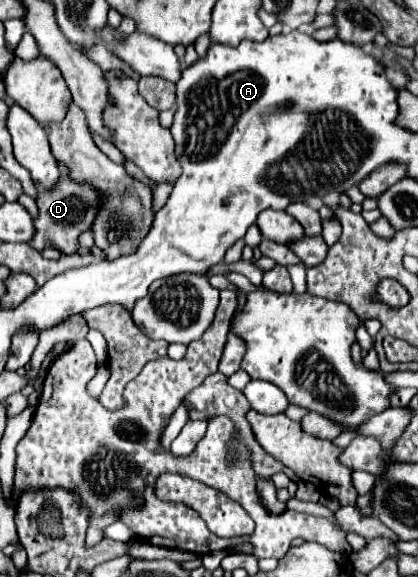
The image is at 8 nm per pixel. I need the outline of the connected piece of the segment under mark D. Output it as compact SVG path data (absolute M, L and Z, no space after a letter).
M58 162L58 170L60 170L60 180L56 182L56 186L52 188L44 188L42 184L34 182L38 198L38 216L34 218L34 228L36 234L30 240L30 246L38 252L42 252L44 248L56 248L60 254L74 254L78 252L80 244L78 244L78 236L86 230L92 230L92 224L96 220L98 208L102 204L102 196L96 188L92 188L90 184L80 184L74 182L70 178L70 170L66 164Z

